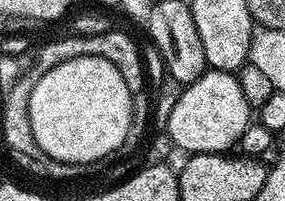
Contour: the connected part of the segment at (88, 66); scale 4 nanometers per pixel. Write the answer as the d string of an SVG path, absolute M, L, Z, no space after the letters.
M79 56L68 58L63 64L51 68L47 76L33 85L29 115L31 132L34 133L39 148L47 156L59 162L90 164L89 162L97 162L124 147L129 126L133 123L133 97L123 76L119 76L119 68L115 68L111 60L103 60L99 56Z

